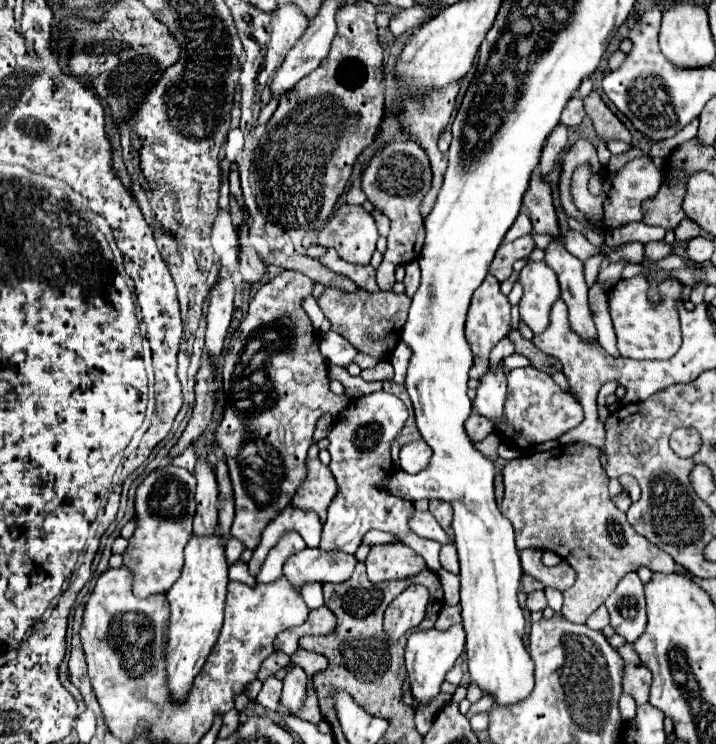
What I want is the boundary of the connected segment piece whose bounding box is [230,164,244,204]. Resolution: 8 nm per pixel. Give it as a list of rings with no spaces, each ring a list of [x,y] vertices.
[[[232,164],[232,170],[230,170],[230,194],[234,194],[238,198],[240,204],[242,202],[242,192],[240,192],[240,178],[238,178],[238,166]]]

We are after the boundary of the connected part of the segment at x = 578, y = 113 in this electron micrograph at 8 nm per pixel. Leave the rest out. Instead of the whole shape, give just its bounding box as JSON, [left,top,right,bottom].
[560,96,586,126]

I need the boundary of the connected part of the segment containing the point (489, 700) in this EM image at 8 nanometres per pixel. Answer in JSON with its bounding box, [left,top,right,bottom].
[466,694,494,719]

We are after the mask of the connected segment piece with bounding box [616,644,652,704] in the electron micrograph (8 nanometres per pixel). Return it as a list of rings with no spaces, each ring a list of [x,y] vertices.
[[[624,644],[616,650],[624,660],[624,676],[622,676],[624,694],[630,694],[636,700],[636,704],[646,704],[650,682],[652,682],[650,670],[640,662],[636,650],[630,644]]]

